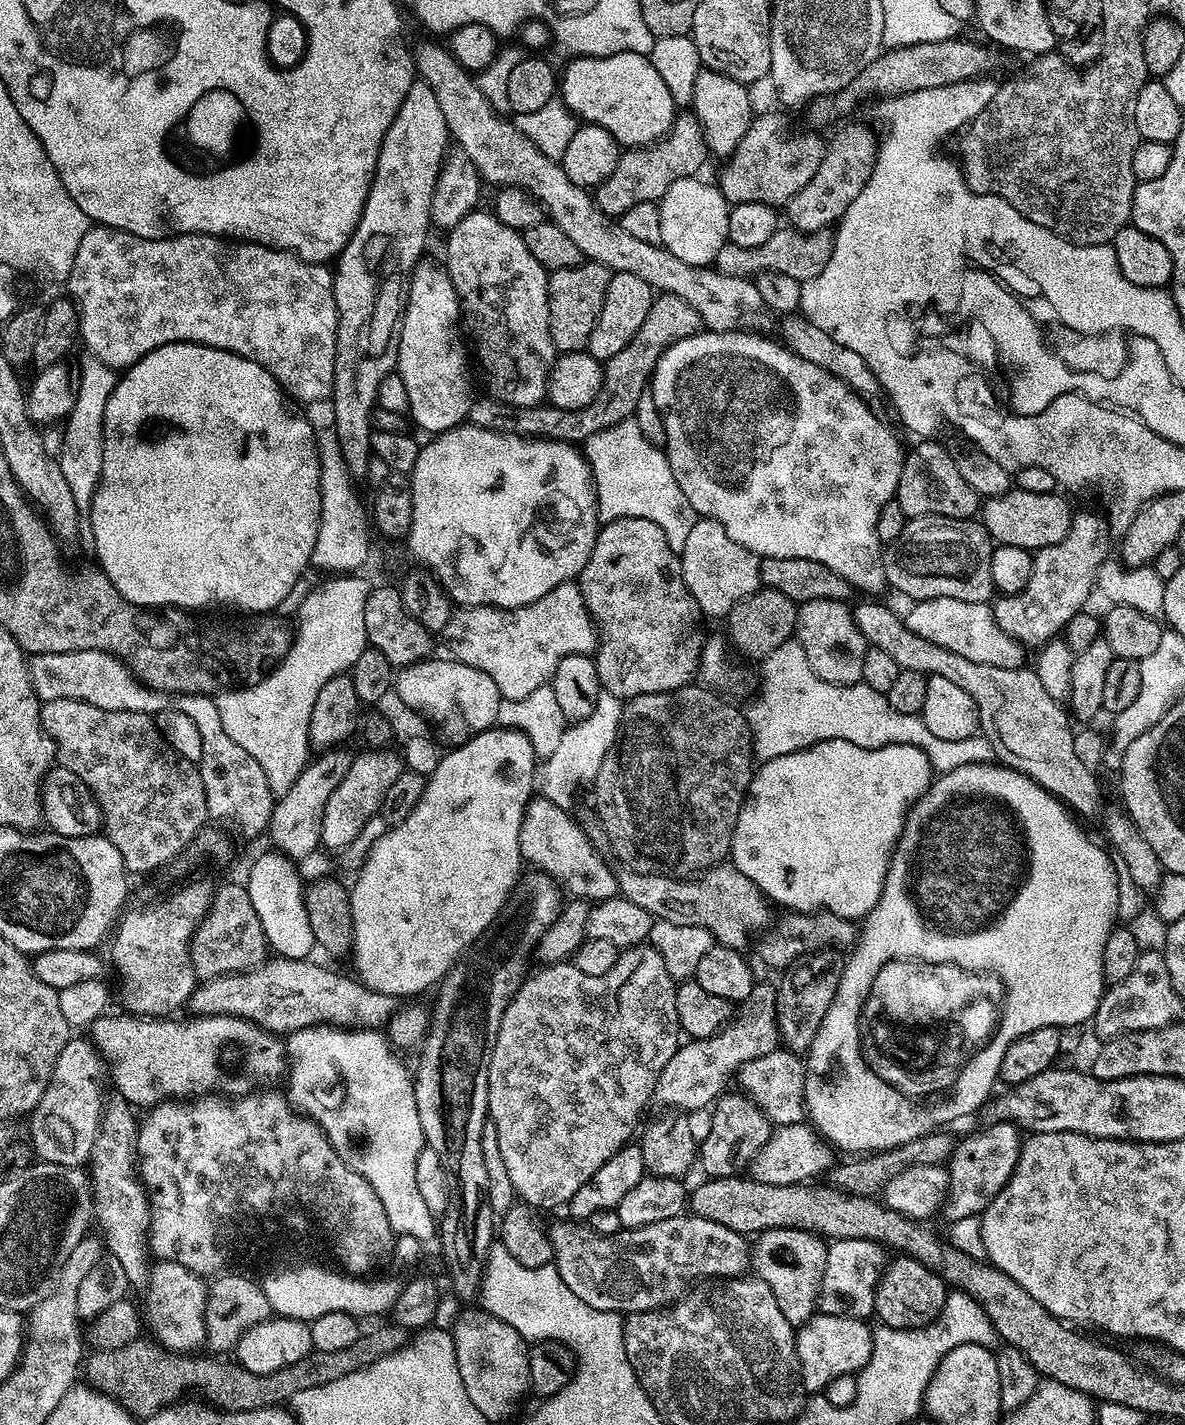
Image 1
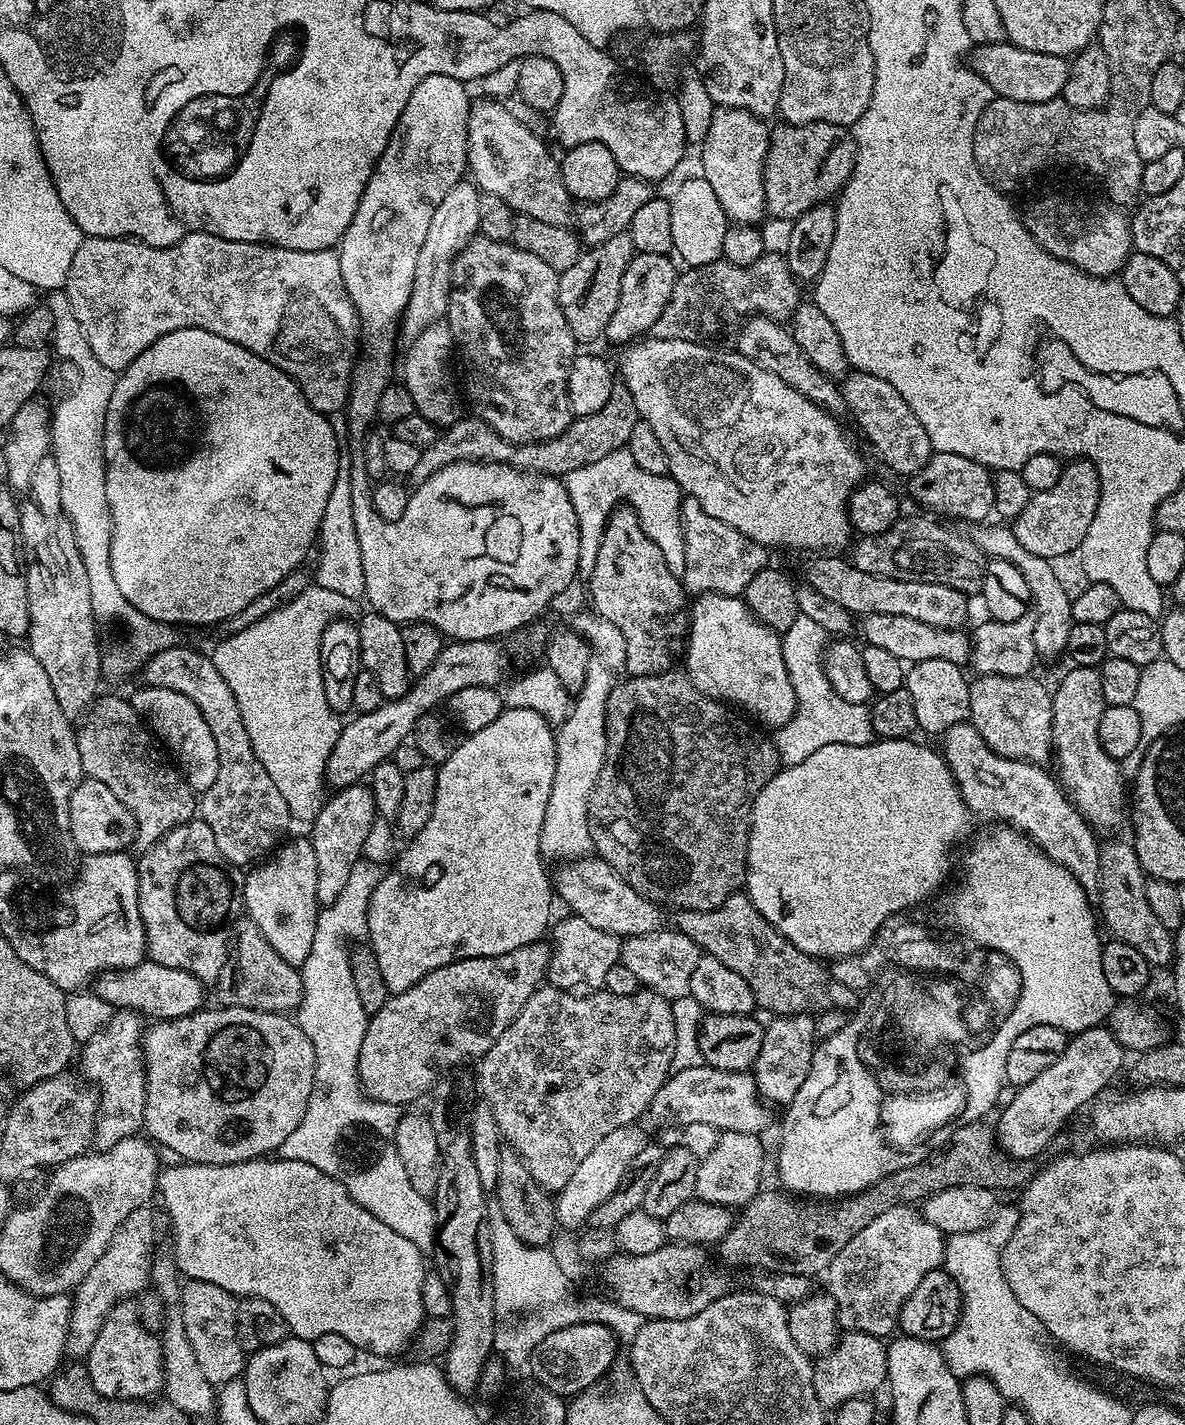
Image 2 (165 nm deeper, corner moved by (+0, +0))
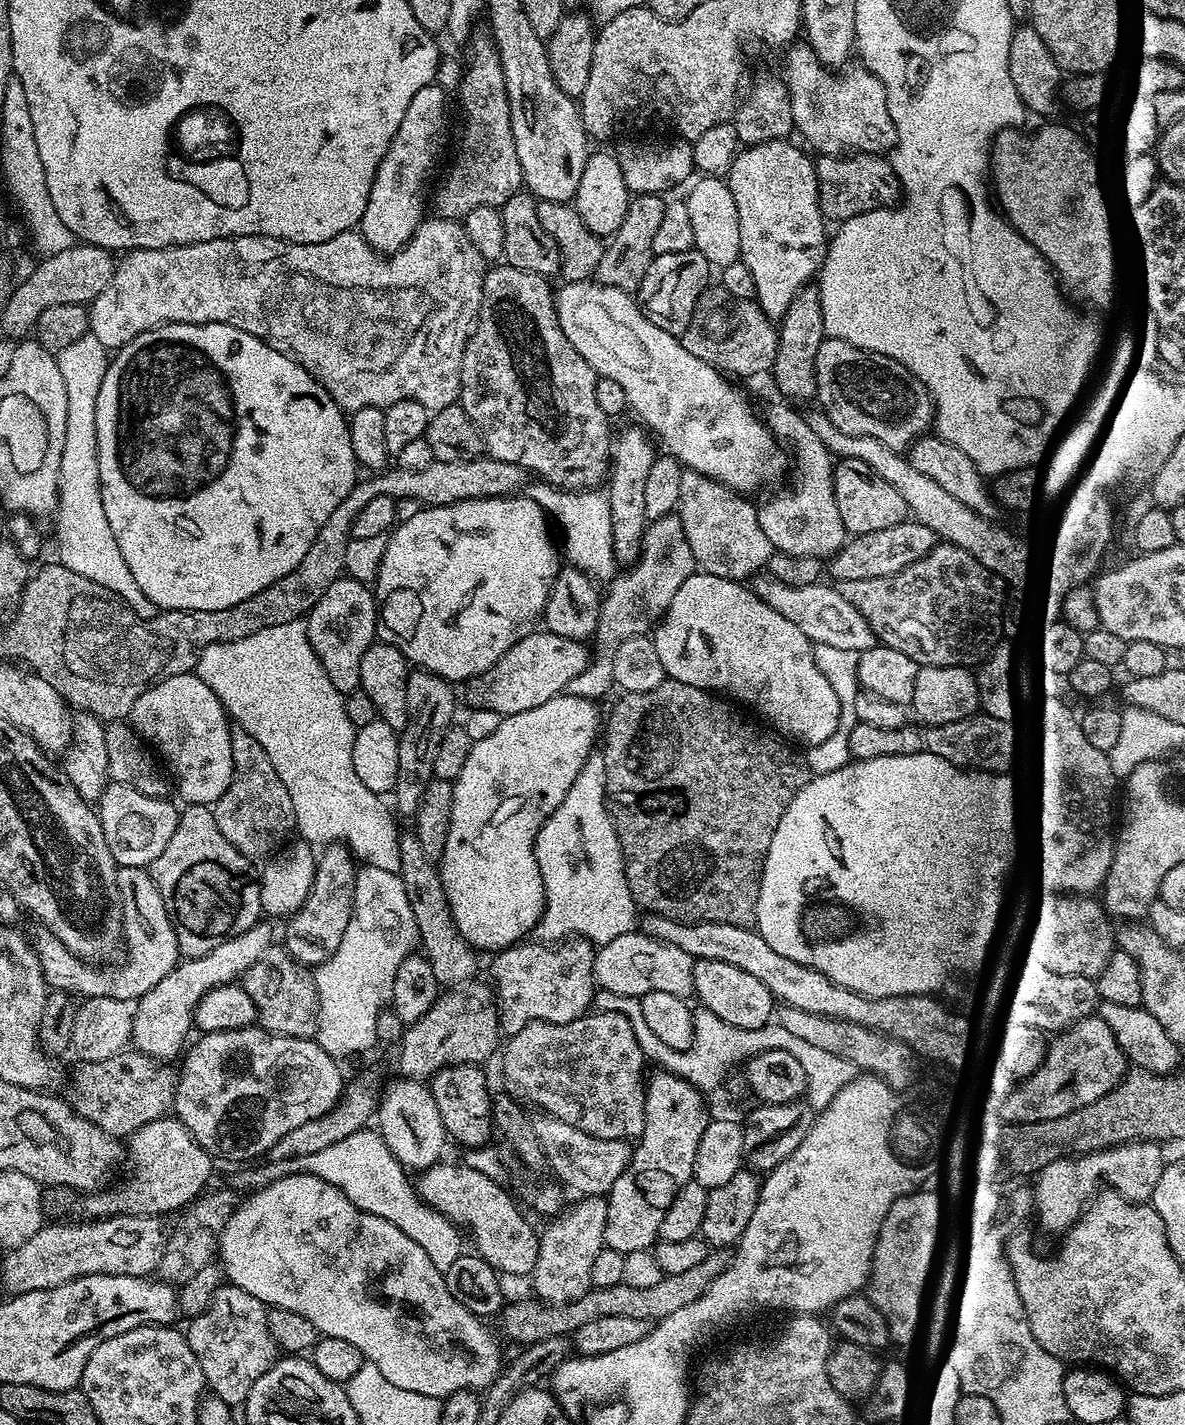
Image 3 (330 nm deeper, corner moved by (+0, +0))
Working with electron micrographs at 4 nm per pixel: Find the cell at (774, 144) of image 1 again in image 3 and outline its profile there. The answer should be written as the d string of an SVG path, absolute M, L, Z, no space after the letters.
M853 153L852 158L842 154L824 154L814 167L817 179L817 202L825 219L843 222L860 213L871 212L877 207L888 184L888 168L873 153Z

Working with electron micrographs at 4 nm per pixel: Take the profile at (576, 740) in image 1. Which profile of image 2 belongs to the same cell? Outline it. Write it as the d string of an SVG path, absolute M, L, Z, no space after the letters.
M593 658L590 666L586 666L586 682L582 682L582 690L575 693L568 716L555 729L554 786L550 786L550 802L546 802L546 818L540 835L540 854L549 861L579 860L593 851L588 803L606 758L606 702L617 682L617 673Z

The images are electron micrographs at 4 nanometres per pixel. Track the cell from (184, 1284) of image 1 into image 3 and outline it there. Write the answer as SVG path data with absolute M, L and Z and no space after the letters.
M225 1283L213 1294L208 1308L191 1317L192 1325L186 1328L188 1345L194 1350L198 1366L202 1366L205 1385L223 1404L243 1405L254 1382L278 1359L276 1343L266 1330L267 1313L266 1305L254 1298L254 1294Z

